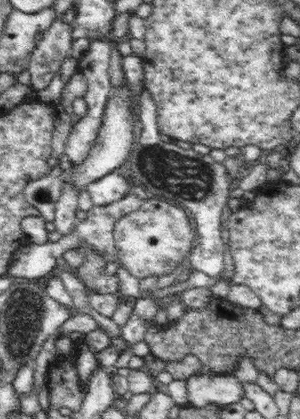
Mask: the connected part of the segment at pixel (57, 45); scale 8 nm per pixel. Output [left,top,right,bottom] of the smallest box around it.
[28,20,71,91]

